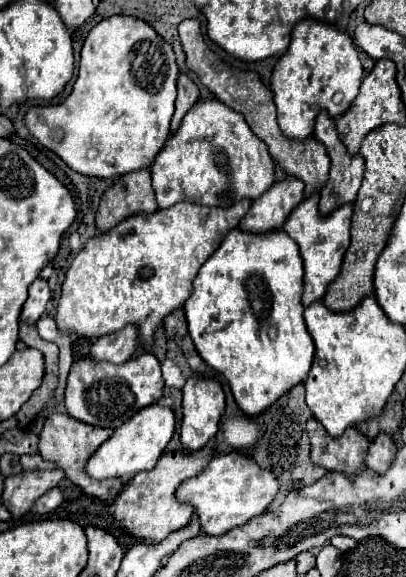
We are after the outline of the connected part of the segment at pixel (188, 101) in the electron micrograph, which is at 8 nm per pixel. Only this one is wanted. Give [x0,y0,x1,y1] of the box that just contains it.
[172,74,200,132]

